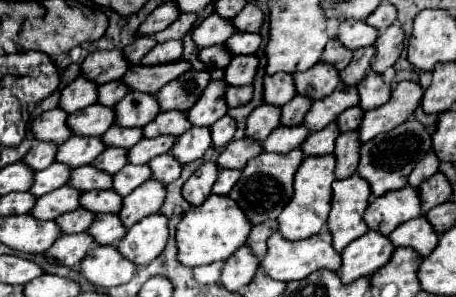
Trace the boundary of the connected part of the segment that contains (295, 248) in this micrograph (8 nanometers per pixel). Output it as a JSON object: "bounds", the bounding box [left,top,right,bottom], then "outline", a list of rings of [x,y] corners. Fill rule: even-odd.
{"bounds":[260,229,342,281],"outline":[[[322,229],[320,233],[308,237],[308,239],[300,239],[300,241],[288,241],[282,239],[282,235],[278,235],[278,231],[274,235],[270,235],[268,239],[268,253],[260,259],[260,269],[264,275],[278,279],[278,281],[296,281],[296,279],[304,279],[306,275],[318,271],[318,269],[330,269],[330,271],[338,271],[338,267],[342,265],[340,253],[334,251],[332,247],[332,235],[328,229]]]}

